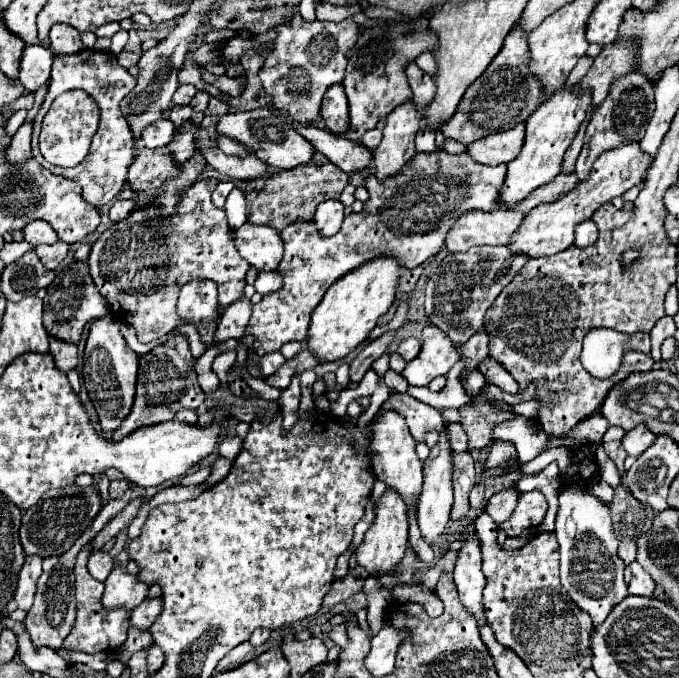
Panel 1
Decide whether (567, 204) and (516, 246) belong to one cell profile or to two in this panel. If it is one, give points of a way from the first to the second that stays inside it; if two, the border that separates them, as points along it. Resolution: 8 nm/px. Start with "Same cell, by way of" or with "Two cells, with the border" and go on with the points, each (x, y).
Same cell, by way of (549, 231)

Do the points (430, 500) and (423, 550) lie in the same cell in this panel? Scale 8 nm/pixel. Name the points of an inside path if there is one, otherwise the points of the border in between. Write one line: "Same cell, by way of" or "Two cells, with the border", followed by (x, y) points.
Two cells, with the border (417, 503), (417, 524), (419, 524), (419, 530), (421, 530), (421, 538), (423, 538), (423, 540), (425, 540), (427, 544), (433, 546)

